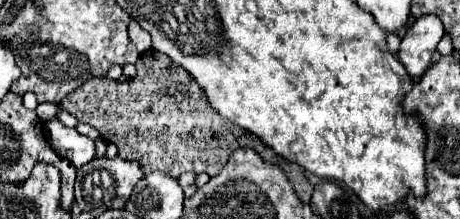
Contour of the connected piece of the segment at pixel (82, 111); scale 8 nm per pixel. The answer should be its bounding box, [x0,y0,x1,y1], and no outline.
[62,50,312,202]

